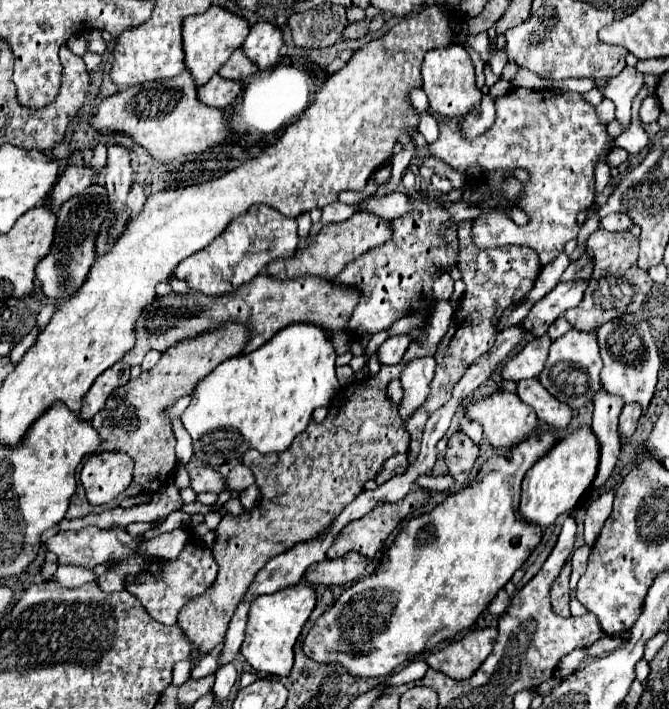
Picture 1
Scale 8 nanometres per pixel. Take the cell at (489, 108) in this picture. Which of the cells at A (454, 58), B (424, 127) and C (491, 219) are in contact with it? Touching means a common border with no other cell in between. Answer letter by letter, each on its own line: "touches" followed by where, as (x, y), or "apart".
A: touches (473, 107)
B: apart
C: touches (482, 132)

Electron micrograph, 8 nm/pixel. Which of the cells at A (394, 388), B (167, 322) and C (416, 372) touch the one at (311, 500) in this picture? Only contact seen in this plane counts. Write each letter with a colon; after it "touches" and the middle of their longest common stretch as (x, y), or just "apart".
A: touches (387, 395)
B: apart
C: touches (413, 359)

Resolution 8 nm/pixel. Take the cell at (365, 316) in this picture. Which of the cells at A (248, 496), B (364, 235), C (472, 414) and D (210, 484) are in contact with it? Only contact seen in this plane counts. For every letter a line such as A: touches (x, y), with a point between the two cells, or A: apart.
A: apart
B: touches (367, 251)
C: apart
D: apart

